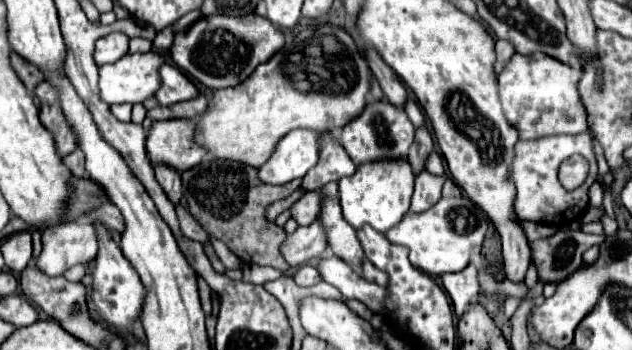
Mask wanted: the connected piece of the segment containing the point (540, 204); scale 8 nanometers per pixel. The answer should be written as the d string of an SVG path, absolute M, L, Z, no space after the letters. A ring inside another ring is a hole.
M583 132L577 136L543 136L539 140L519 142L515 146L515 160L511 164L511 180L517 188L515 198L515 212L521 220L531 220L537 224L551 224L565 226L567 222L577 220L583 210L589 206L587 190L597 180L597 158L593 152L593 138L591 132ZM573 154L581 154L589 160L589 176L583 186L577 190L565 190L557 178L559 166Z

